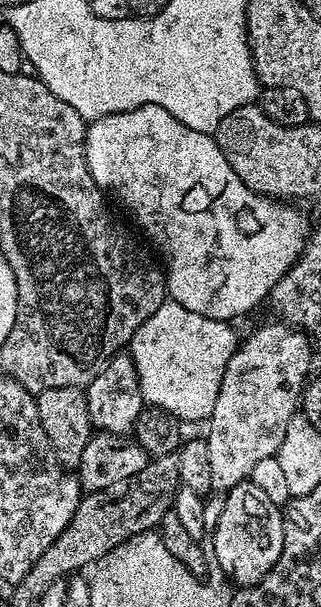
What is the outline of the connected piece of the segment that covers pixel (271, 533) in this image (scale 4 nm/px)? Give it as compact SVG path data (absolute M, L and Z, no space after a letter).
M245 482L227 489L224 500L224 509L220 512L220 517L216 520L216 529L211 529L210 540L212 536L211 555L214 557L214 564L221 568L230 579L233 585L247 586L249 584L257 584L259 580L270 571L278 562L278 558L282 554L282 546L284 545L284 514L281 505L270 502L270 498L266 498L263 490L258 490L258 486L254 486L251 482Z

